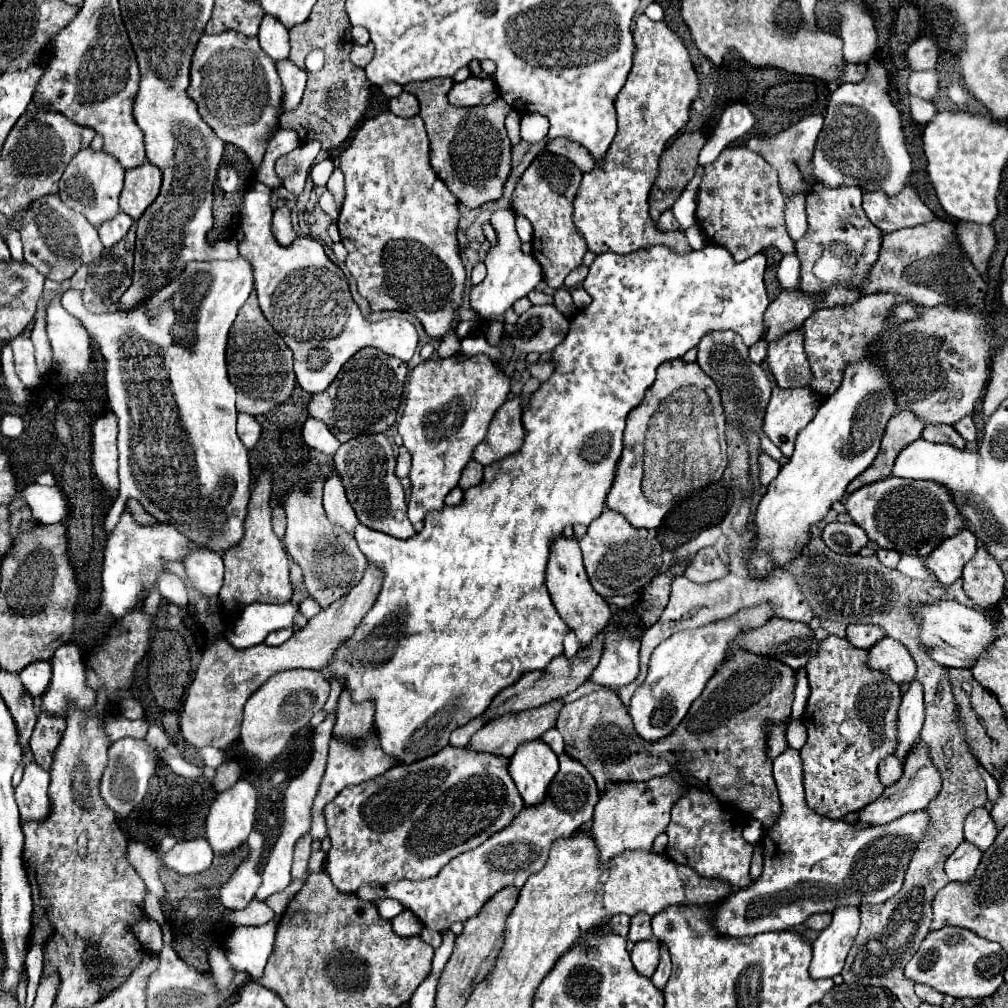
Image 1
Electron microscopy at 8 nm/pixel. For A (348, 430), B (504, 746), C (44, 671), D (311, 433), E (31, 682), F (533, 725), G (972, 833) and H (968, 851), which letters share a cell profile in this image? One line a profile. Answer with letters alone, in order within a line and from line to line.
A
B F
C E
D
G
H

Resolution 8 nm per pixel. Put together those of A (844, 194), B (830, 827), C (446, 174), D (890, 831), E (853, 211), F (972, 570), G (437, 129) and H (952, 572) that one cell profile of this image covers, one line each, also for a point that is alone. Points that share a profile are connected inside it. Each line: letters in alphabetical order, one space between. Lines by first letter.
A E
B D
C G
F
H

